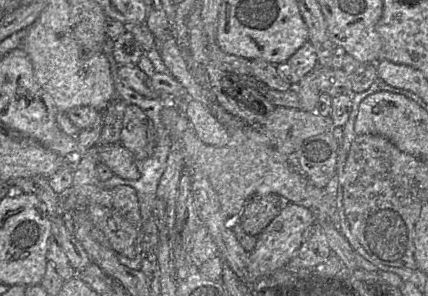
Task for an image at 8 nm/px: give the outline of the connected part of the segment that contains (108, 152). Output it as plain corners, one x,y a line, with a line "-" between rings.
120,142
97,146
97,153
99,162
108,166
114,175
129,180
140,177
137,161

